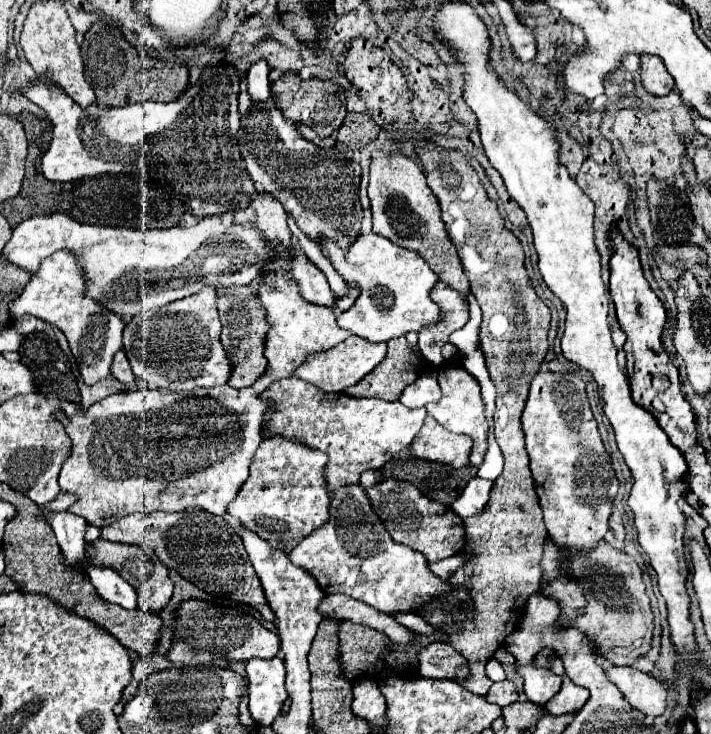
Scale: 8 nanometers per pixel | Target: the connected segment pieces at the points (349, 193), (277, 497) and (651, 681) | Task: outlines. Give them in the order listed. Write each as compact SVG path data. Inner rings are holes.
M272 99L250 105L248 113L240 119L236 137L246 171L254 183L272 193L310 239L316 241L322 233L328 239L336 239L338 247L348 247L348 243L356 239L362 223L358 163L348 161L342 151L320 149L302 139L296 133L296 123L284 119Z
M282 435L262 439L250 465L250 477L230 503L228 515L270 543L300 543L300 539L312 535L328 521L330 495L328 483L324 483L326 465L328 455L298 439L284 439Z
M606 665L604 671L608 673L608 679L620 689L624 699L632 703L632 707L644 711L648 717L662 715L666 709L666 689L658 679L628 665Z

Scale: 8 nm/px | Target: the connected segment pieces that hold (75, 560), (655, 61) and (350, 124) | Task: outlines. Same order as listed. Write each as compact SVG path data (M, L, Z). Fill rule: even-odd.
M54 513L52 517L48 517L48 523L56 533L56 539L62 549L66 565L84 567L86 521L74 513Z
M642 55L640 57L640 67L642 67L642 85L650 95L664 97L664 95L668 95L672 91L674 79L666 71L660 57Z
M348 113L342 127L338 129L338 141L348 145L350 149L362 149L370 141L374 141L380 133L380 127L366 113Z

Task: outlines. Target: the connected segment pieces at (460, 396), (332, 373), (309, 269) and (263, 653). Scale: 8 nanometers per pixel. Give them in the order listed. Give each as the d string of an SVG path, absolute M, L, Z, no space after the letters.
M445 365L438 371L438 383L442 397L436 403L428 403L426 411L430 417L434 417L444 429L452 431L452 433L464 433L470 435L474 445L472 445L472 455L470 455L470 465L480 467L486 451L488 451L488 423L484 417L484 403L480 397L480 387L476 383L476 379L464 369L461 365Z
M348 337L346 341L338 343L336 347L332 347L330 351L324 353L316 353L310 355L298 369L296 369L296 377L316 385L318 389L326 391L326 393L342 393L344 389L356 385L368 371L372 371L386 355L386 343L370 343L366 339L360 337Z
M296 251L294 261L292 261L292 273L294 273L294 279L296 279L304 299L308 299L310 303L326 305L326 307L334 309L336 297L326 281L326 275L314 263L310 263L304 257L304 253Z
M184 599L174 611L174 639L166 659L176 665L226 665L252 657L270 659L280 649L280 637L262 627L252 615L238 607L212 605L200 599Z

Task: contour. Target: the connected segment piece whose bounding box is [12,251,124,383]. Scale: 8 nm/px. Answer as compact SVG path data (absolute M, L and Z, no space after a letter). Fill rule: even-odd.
M56 251L44 259L44 263L40 263L40 271L36 271L22 295L12 303L12 317L20 319L24 313L28 313L56 325L66 335L70 349L78 359L84 381L96 383L104 377L110 377L112 357L118 349L122 349L124 319L104 309L100 301L88 299L84 289L86 279L84 271L80 271L80 263L76 263L76 255L68 255L68 251Z

